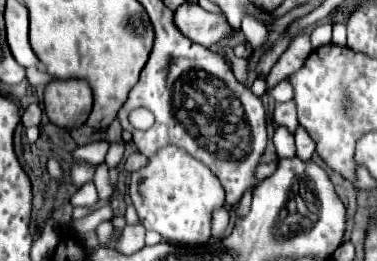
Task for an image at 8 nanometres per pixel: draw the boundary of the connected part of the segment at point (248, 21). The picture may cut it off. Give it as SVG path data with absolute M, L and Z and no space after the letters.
M245 18L241 22L241 32L245 34L245 38L247 38L247 42L253 50L261 48L261 46L267 46L267 42L269 42L269 30L253 18Z

